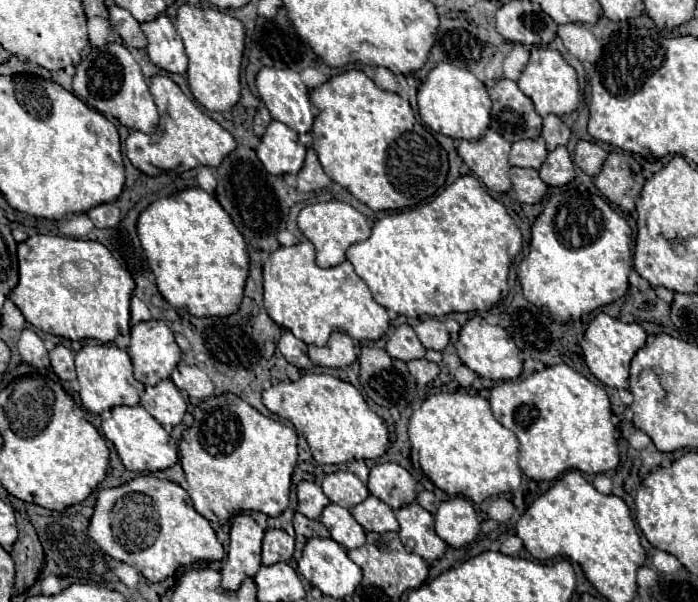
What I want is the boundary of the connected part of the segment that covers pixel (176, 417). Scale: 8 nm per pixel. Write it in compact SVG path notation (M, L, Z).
M161 380L157 386L145 388L141 396L141 406L163 426L177 426L187 410L183 396L171 380Z

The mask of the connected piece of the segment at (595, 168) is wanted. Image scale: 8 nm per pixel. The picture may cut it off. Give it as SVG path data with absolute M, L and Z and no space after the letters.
M577 142L577 148L575 148L575 164L591 178L595 178L595 174L599 174L603 162L607 158L607 152L595 144L595 142Z

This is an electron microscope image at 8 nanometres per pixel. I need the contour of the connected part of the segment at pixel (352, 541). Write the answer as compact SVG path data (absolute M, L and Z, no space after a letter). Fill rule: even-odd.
M329 504L321 514L321 522L329 528L331 538L343 548L351 550L365 544L365 530L357 524L357 520L351 516L347 508Z

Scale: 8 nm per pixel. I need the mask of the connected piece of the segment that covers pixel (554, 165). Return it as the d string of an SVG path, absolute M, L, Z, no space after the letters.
M557 146L549 152L547 160L539 168L539 176L549 186L565 186L575 178L575 168L565 146Z

